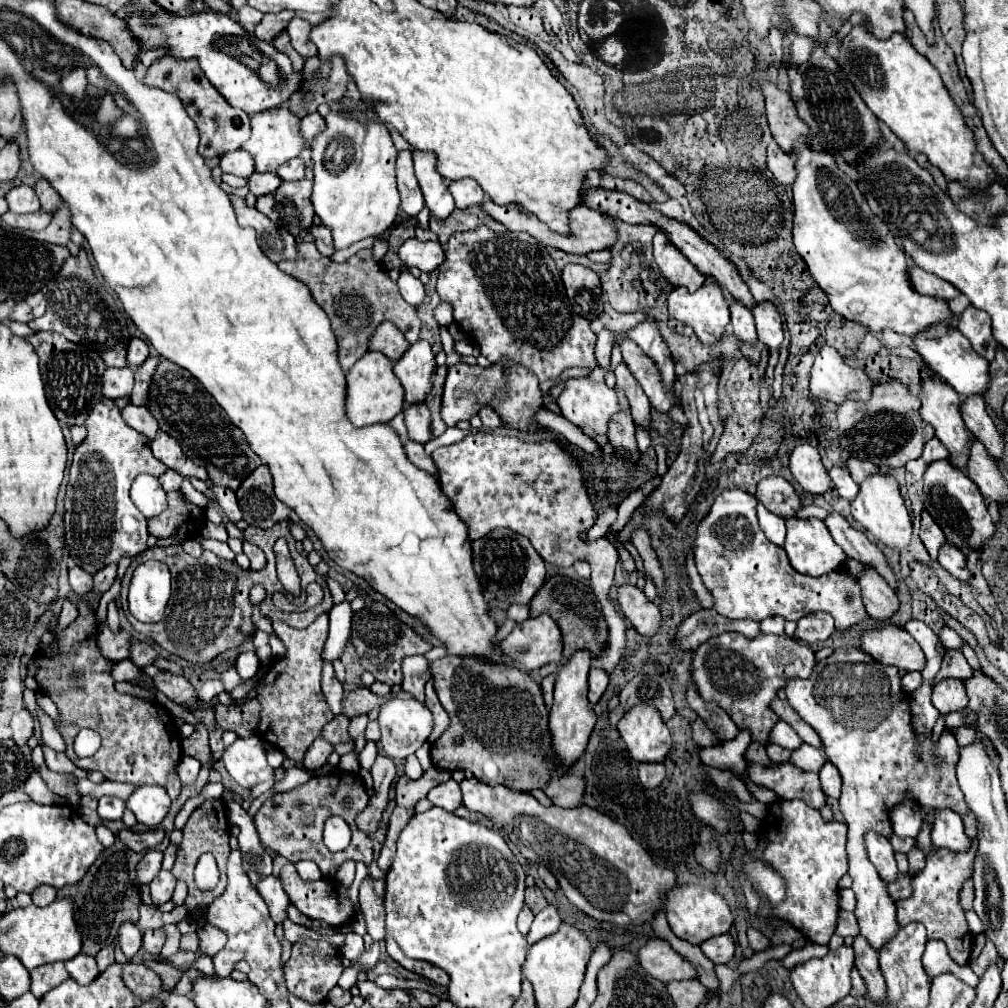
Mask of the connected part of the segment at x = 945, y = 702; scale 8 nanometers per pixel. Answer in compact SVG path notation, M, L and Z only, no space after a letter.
M947 679L947 681L941 681L939 685L933 687L933 705L943 715L965 709L967 701L969 699L965 693L965 685L959 679Z

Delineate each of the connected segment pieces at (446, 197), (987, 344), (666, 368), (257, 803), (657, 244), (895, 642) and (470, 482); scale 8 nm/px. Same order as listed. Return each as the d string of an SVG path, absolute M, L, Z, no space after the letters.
M413 149L415 161L415 177L421 185L425 205L431 209L431 215L437 219L445 219L455 211L453 195L447 191L447 181L439 175L435 165L433 151Z
M969 305L963 311L957 329L971 341L971 345L975 347L975 351L979 351L979 355L983 355L989 361L995 357L997 343L991 335L991 319L985 311Z
M641 321L639 325L635 325L631 331L623 333L621 337L635 341L651 359L655 359L655 363L661 371L663 383L667 385L667 389L671 389L675 383L675 373L673 373L675 363L673 363L673 357L669 353L669 347L667 347L657 323L655 321Z
M296 766L287 769L284 778L280 782L275 783L270 790L253 801L253 805L251 805L251 809L249 809L249 815L255 815L263 803L271 799L274 795L305 784L311 777L312 776L307 771L299 769Z
M657 231L653 237L653 255L671 285L683 285L691 293L695 293L707 279L687 257L667 239L663 231Z
M887 625L881 631L869 631L861 637L861 641L863 651L883 665L893 665L903 671L923 671L925 667L923 649L901 627Z
M491 433L465 435L453 445L435 449L431 457L439 467L441 489L455 503L455 511L467 523L471 539L479 539L495 527L507 527L527 537L547 563L557 567L571 567L577 559L591 563L591 587L601 599L609 623L609 645L597 665L611 673L625 651L625 621L607 599L619 555L606 538L585 543L579 537L595 523L597 513L583 487L583 475L571 457L551 441L525 443Z

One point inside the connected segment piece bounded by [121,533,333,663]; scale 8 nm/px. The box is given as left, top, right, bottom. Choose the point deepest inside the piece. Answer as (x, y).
(203, 619)

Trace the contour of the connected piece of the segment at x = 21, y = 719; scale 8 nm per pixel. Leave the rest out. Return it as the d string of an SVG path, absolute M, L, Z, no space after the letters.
M19 711L13 715L11 719L11 729L13 729L13 741L23 747L29 737L33 735L33 729L35 729L35 723L33 723L33 717L29 715L29 711Z

